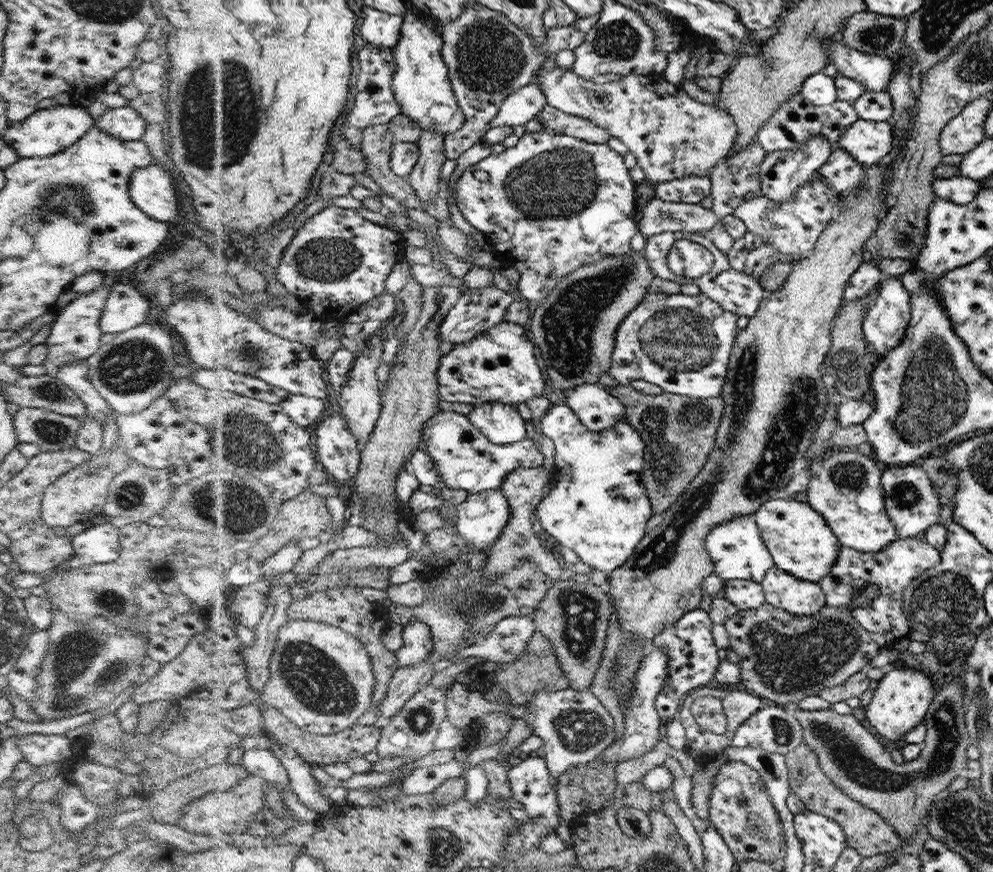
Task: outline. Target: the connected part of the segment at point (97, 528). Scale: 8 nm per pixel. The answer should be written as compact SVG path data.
M108 522L100 525L92 525L71 538L74 547L73 557L67 562L63 562L57 568L54 568L51 572L58 569L68 570L69 568L78 568L82 564L96 564L96 562L112 562L120 556L121 546L118 541L119 527Z

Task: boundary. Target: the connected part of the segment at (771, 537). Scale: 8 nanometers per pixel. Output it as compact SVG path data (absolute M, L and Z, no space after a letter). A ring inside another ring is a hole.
M795 498L770 500L757 510L756 522L773 555L775 567L788 574L818 583L837 562L841 543L826 518L808 502L796 501Z

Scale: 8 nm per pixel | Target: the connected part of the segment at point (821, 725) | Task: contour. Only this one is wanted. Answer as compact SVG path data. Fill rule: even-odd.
M957 676L949 677L940 682L940 692L933 698L933 704L929 707L925 721L922 723L928 728L925 740L922 742L924 748L921 756L897 764L893 761L890 753L890 746L883 740L878 740L870 733L852 714L837 714L832 709L801 710L798 708L794 713L795 720L798 720L803 731L802 744L808 745L815 753L825 776L832 781L844 794L856 799L865 807L875 810L892 828L899 834L902 841L913 838L927 816L928 807L933 799L944 794L950 784L960 774L964 774L967 768L966 750L971 745L972 739L966 729L965 710L963 707L966 684Z

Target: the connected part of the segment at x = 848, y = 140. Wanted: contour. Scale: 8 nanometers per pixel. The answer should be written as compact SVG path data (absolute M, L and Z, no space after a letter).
M858 119L840 137L837 146L851 154L864 168L878 165L894 149L896 134L890 121Z

